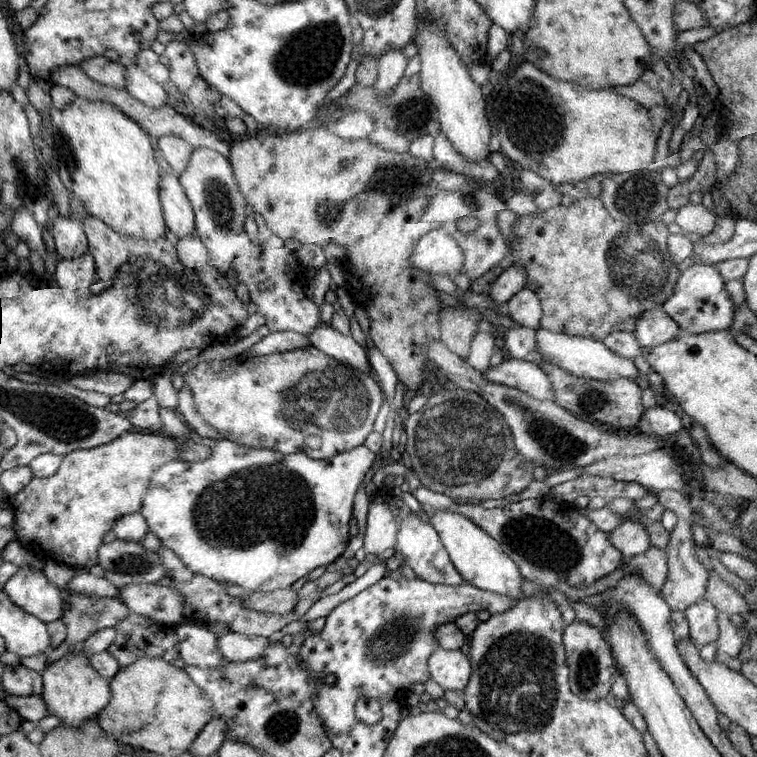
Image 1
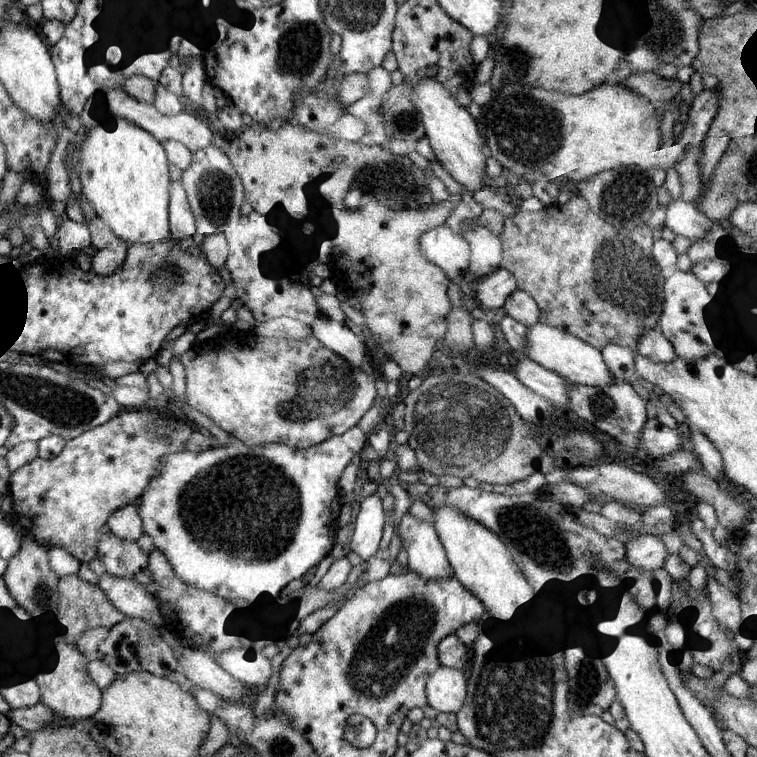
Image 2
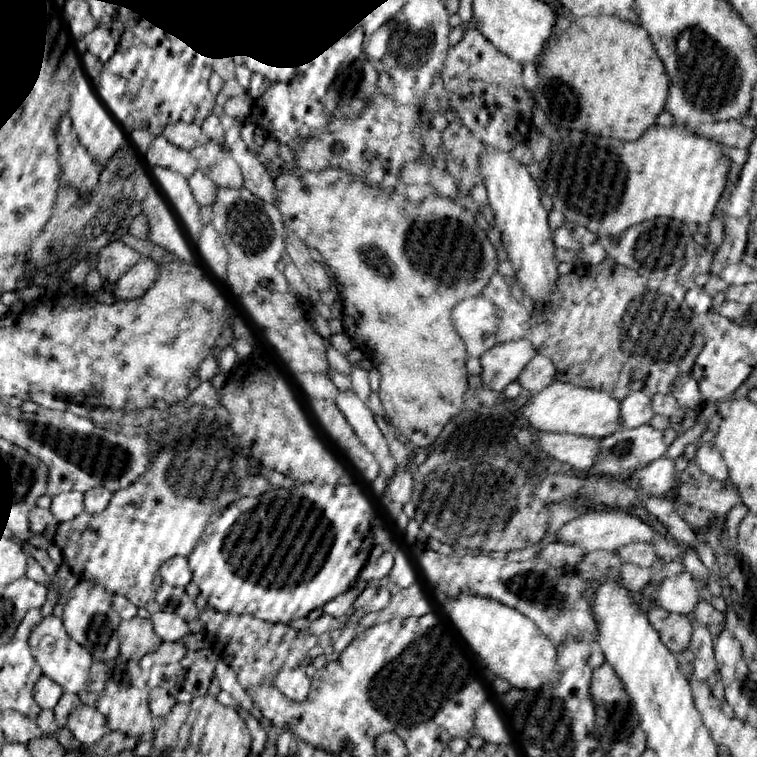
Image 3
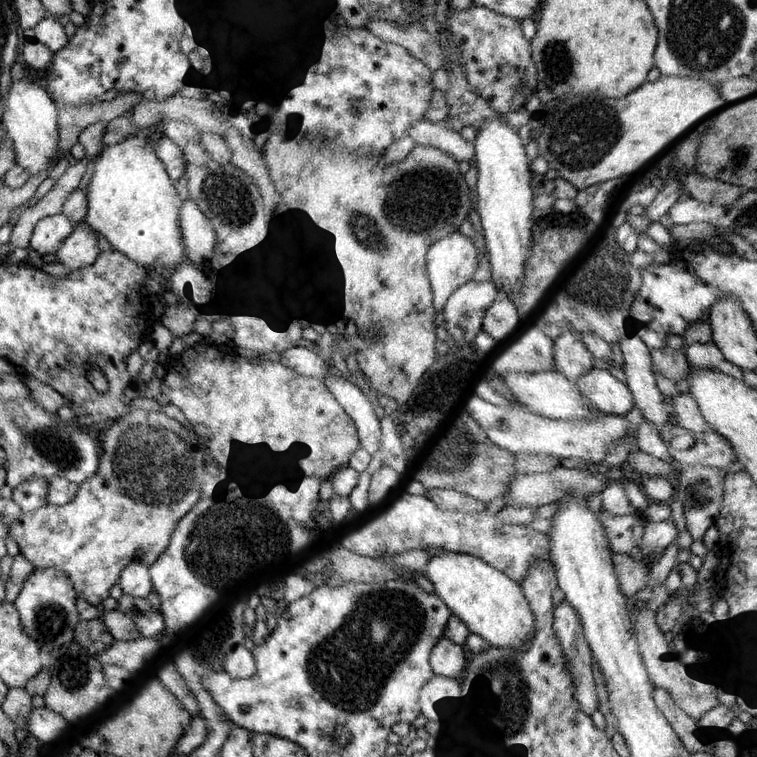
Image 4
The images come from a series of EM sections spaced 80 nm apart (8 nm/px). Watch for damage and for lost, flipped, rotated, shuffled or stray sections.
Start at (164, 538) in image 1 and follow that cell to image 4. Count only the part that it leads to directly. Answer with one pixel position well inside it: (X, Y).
(246, 562)

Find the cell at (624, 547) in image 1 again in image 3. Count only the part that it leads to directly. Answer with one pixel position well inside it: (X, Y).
(678, 595)

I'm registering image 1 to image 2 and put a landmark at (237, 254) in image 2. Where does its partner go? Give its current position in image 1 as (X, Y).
(243, 267)

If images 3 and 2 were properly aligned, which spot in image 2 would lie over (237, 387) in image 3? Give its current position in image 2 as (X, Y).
(195, 358)

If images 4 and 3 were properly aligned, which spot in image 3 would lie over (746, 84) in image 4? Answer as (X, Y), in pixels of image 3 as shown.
(754, 129)

